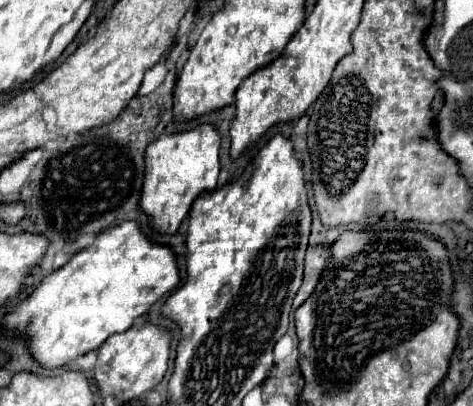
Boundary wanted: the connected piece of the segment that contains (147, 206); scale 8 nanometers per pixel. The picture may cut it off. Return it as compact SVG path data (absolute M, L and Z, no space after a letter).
M199 125L187 133L161 135L145 151L145 183L141 189L141 209L149 215L149 225L157 233L173 235L187 217L193 201L217 187L221 137L211 125Z

